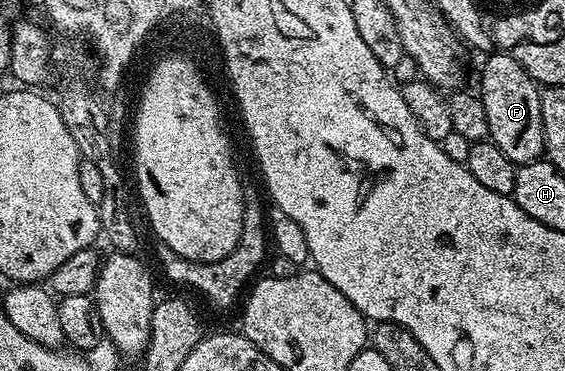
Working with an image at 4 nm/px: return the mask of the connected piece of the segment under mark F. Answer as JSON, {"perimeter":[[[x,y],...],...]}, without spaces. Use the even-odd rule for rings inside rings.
{"perimeter":[[[492,52],[482,60],[483,79],[477,90],[485,104],[485,120],[489,120],[489,141],[516,164],[540,161],[545,154],[540,87],[513,56]]]}

